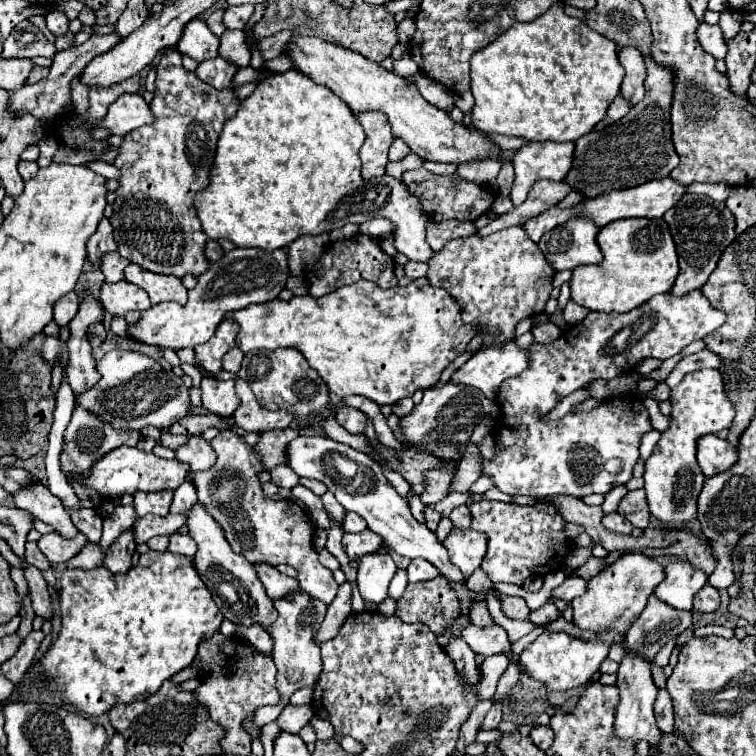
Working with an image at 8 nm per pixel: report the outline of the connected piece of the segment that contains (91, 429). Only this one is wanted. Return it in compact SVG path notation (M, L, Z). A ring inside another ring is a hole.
M75 408L73 418L65 430L65 444L61 452L61 470L65 476L71 476L71 472L87 472L95 460L99 460L103 454L111 452L117 446L137 446L141 434L135 430L115 430L109 424L103 424L97 416L93 416L85 408Z

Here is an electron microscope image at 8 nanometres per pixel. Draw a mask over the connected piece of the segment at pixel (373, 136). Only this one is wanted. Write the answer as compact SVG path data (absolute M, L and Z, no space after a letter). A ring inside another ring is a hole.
M361 112L357 114L359 124L365 130L365 144L361 146L361 162L363 162L363 170L361 176L365 180L369 178L377 178L385 174L385 166L387 166L387 152L389 146L393 142L393 134L391 134L391 126L385 118L385 114L381 112Z

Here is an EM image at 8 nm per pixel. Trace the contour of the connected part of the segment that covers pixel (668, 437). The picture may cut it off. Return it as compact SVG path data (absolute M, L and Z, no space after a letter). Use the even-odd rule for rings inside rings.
M697 370L687 374L681 384L671 390L671 406L671 426L661 434L653 456L645 462L643 478L651 514L659 522L681 526L697 518L697 496L705 484L705 474L695 460L697 438L729 428L735 418L735 410L723 392L723 378L719 370Z

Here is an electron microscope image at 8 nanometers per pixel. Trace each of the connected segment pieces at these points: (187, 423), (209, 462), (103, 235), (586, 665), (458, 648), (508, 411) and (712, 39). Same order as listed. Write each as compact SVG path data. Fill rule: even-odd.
M189 414L189 416L185 416L185 420L179 420L177 424L173 424L167 432L171 432L171 434L203 434L211 426L225 430L231 424L233 424L231 418L227 420L227 418L219 418L219 416L213 416L213 414L205 414L205 416Z
M193 436L187 444L179 446L175 450L175 456L179 462L189 464L189 474L209 470L217 462L217 454L213 452L211 444L201 436Z
M103 218L97 226L97 232L87 242L87 256L91 262L101 264L101 256L111 250L117 250L117 244L113 240L113 228L111 228L109 220Z
M543 632L535 642L531 642L523 654L521 654L521 664L527 668L527 674L537 680L543 682L543 686L551 692L567 692L573 688L581 688L587 686L593 678L593 674L599 670L601 662L605 660L609 646L613 642L623 642L623 636L619 636L617 632L601 632L601 636L597 640L577 640L571 638L565 632L557 632L557 634L549 634Z
M451 636L447 646L445 646L447 654L451 654L453 660L457 660L457 668L459 668L459 674L465 674L463 678L469 680L469 682L475 682L475 668L477 668L477 662L475 662L475 652L471 650L471 646L459 638L459 636Z
M701 290L687 292L685 296L665 292L625 314L591 312L583 322L549 344L535 342L531 332L517 336L517 346L529 354L529 368L501 384L497 396L501 416L496 420L498 426L494 436L496 453L491 460L483 458L483 472L493 478L501 492L533 498L557 494L583 498L587 494L605 494L625 484L633 476L643 434L653 430L641 394L607 398L591 412L565 414L557 422L541 422L533 420L533 416L547 414L567 394L583 388L595 378L611 380L623 376L623 372L629 374L643 358L665 360L679 354L693 340L701 340L719 328L725 318L725 312L715 310ZM625 328L629 328L631 334L619 348L613 338Z
M699 24L697 28L697 40L701 42L703 50L709 52L715 58L723 58L727 54L727 44L723 40L723 32L719 24Z

